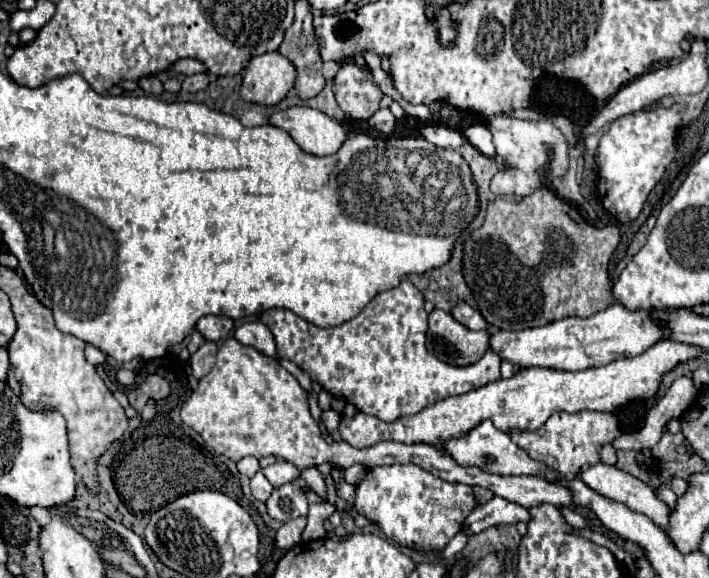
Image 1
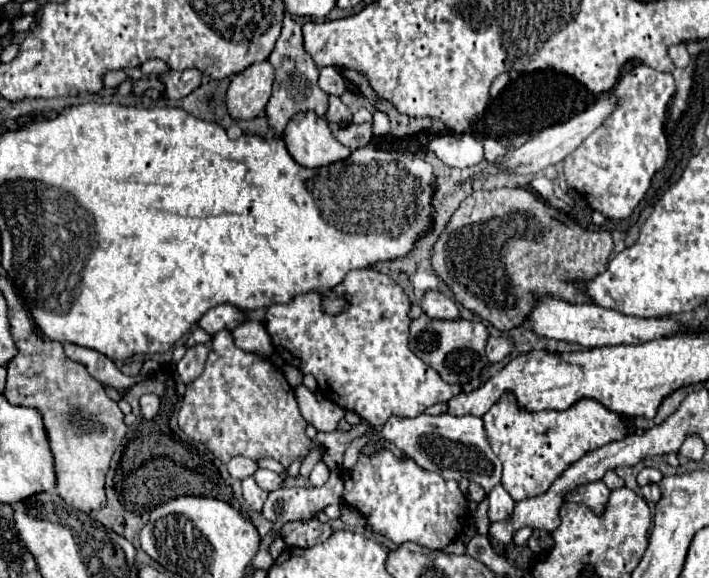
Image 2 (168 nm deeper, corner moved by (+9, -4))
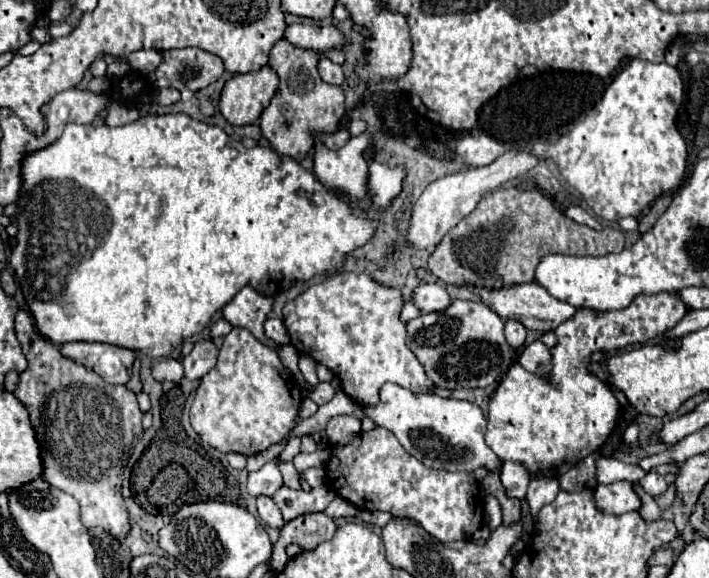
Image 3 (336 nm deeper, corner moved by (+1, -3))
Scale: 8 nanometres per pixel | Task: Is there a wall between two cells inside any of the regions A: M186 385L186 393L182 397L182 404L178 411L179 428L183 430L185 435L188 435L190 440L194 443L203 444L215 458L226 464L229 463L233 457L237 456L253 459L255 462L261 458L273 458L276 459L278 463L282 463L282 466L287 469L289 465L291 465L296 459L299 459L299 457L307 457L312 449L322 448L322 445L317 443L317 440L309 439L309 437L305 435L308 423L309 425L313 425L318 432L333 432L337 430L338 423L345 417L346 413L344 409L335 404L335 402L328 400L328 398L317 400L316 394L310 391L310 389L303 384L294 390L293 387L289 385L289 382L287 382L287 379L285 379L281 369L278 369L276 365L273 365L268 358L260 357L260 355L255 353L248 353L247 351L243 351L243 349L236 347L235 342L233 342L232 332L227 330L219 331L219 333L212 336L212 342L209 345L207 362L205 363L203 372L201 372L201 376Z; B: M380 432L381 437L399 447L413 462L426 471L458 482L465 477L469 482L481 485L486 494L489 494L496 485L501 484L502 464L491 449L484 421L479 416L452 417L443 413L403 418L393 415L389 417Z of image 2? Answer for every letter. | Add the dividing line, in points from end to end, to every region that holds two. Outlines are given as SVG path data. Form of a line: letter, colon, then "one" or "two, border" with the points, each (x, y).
A: two, border (295, 390), (294, 395), (300, 414), (308, 422)
B: one

